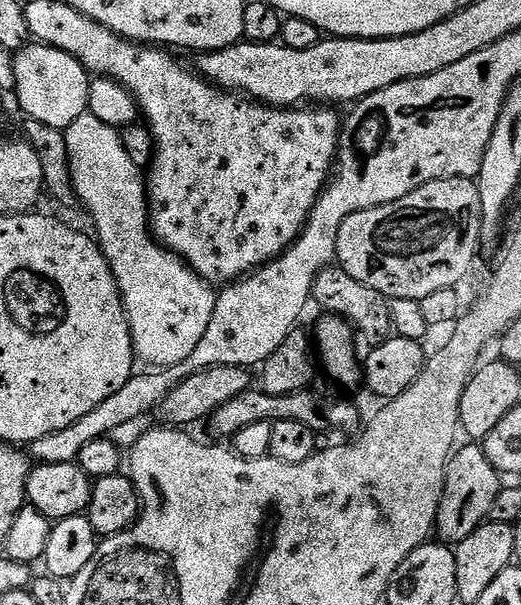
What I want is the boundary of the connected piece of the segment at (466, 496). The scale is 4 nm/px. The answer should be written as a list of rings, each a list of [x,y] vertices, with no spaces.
[[[476,442],[457,447],[448,461],[448,473],[444,479],[444,493],[440,499],[440,509],[436,515],[435,535],[441,541],[455,546],[461,544],[474,530],[485,523],[492,515],[494,498],[498,498],[502,487],[502,476],[490,464],[483,447]]]

